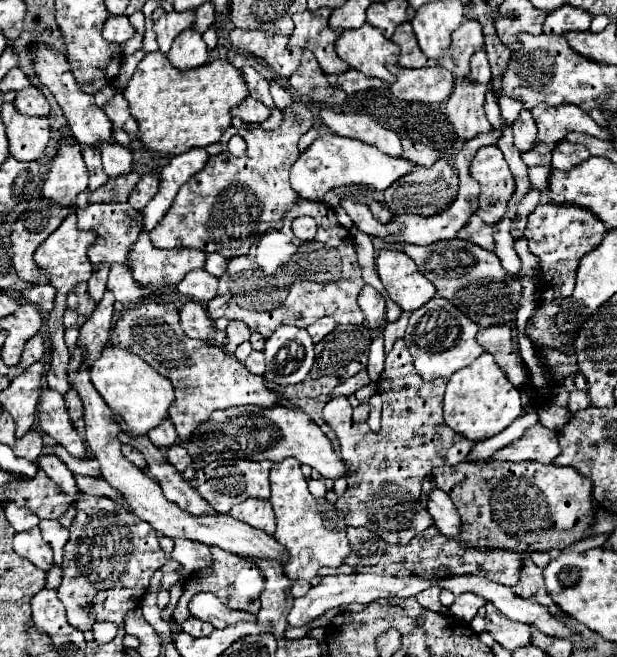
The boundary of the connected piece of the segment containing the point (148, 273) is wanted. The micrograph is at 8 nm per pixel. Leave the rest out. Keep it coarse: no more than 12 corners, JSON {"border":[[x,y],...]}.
{"border":[[143,231],[129,269],[143,287],[177,285],[205,251],[157,249]]}

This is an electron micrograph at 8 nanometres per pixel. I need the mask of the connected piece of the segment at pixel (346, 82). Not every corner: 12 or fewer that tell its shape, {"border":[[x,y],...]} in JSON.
{"border":[[355,69],[331,75],[331,85],[347,95],[381,87],[381,79]]}

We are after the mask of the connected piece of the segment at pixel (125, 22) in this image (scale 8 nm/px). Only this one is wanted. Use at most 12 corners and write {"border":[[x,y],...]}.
{"border":[[109,15],[103,37],[125,43],[135,35],[125,15]]}

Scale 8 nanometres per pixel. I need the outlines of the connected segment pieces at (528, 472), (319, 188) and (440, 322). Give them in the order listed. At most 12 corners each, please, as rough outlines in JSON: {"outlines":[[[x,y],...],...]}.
{"outlines":[[[535,461],[433,471],[459,543],[549,551],[585,539],[593,483]],[[335,133],[290,169],[301,199],[341,185],[385,191],[417,165]],[[437,293],[411,313],[405,345],[423,379],[483,353],[479,327]]]}

